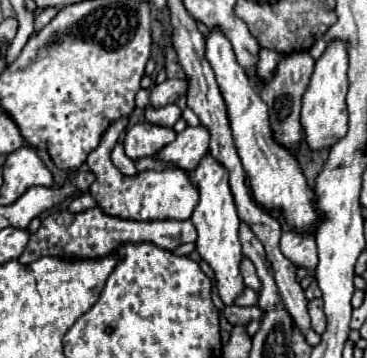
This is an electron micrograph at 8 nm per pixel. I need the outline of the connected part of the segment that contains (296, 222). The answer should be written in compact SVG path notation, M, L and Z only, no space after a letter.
M211 28L209 34L205 36L205 44L207 44L205 58L209 60L209 64L215 72L217 84L221 88L221 94L225 98L235 146L239 150L243 168L249 176L249 186L251 186L253 198L269 210L279 208L285 214L287 222L293 226L293 230L299 230L299 232L309 230L309 228L315 230L317 214L313 212L313 192L311 192L311 188L307 188L307 182L299 168L299 162L289 154L289 150L281 148L279 144L275 144L271 140L267 104L259 98L259 94L255 92L245 70L235 60L231 42L227 40L227 36L223 36L223 32L219 32L219 28Z

